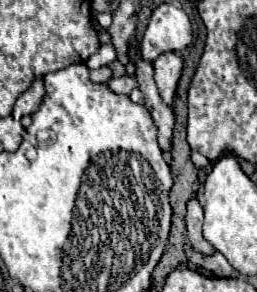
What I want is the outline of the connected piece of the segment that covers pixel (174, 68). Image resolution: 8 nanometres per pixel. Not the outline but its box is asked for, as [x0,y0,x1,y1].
[153,52,183,106]

